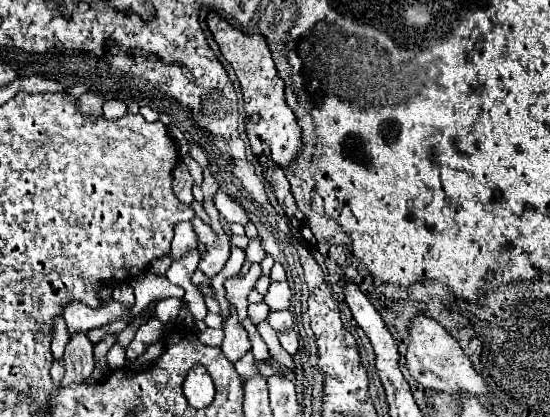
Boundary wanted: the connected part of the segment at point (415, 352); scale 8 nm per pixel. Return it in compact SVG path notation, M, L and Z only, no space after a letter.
M418 314L408 322L408 334L410 334L410 342L406 352L406 368L420 384L446 394L468 392L474 396L482 396L488 392L486 382L476 374L472 362L466 358L458 342L450 334L446 334L446 330L436 320Z

